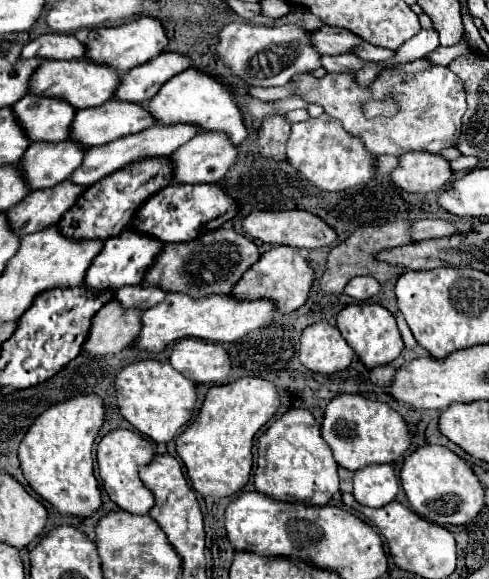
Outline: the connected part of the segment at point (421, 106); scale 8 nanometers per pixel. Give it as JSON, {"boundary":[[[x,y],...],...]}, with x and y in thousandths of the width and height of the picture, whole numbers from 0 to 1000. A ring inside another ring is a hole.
{"boundary":[[[883,114],[883,117],[875,117],[867,124],[851,124],[851,128],[818,124],[810,117],[798,117],[798,121],[777,124],[769,131],[769,138],[748,152],[728,142],[724,124],[683,124],[683,128],[667,128],[663,135],[642,135],[638,128],[605,128],[597,135],[597,145],[601,145],[601,166],[613,166],[630,180],[654,180],[663,187],[663,193],[671,200],[695,207],[699,218],[708,221],[708,228],[728,235],[761,269],[777,269],[777,266],[822,269],[822,266],[843,263],[843,259],[867,259],[867,263],[896,266],[904,256],[928,252],[937,245],[941,204],[953,193],[949,149],[937,138],[937,131],[928,131],[928,124],[920,124],[920,117],[912,117],[912,114]],[[785,169],[802,169],[814,180],[814,197],[802,200],[802,204],[769,200],[769,204],[753,207],[744,200],[740,180],[748,173],[785,173]]]}

